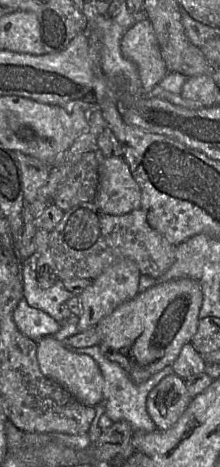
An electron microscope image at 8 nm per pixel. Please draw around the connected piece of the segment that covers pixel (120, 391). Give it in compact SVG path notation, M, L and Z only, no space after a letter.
M68 345L67 349L75 354L88 355L97 364L103 378L102 403L105 407L105 415L114 422L126 421L134 431L152 433L156 430L154 422L146 410L146 398L148 393L167 375L173 374L172 366L167 366L147 381L136 384L134 383L126 371L116 362L109 360L102 352L99 346L91 346L86 348L74 348Z

